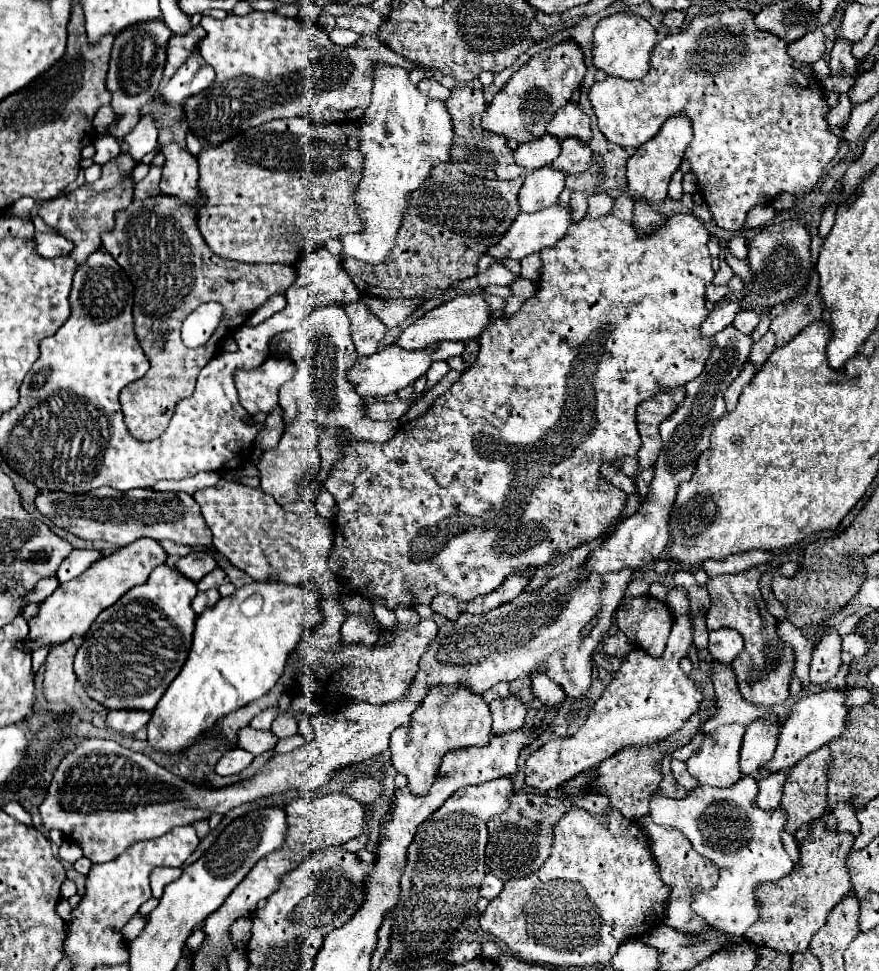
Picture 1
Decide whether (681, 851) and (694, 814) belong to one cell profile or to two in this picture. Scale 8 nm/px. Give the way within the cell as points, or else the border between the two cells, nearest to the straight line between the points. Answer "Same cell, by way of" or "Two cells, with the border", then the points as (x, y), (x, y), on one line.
Two cells, with the border (651, 818), (657, 825), (682, 831), (691, 842), (693, 849), (699, 855), (710, 859), (718, 867)

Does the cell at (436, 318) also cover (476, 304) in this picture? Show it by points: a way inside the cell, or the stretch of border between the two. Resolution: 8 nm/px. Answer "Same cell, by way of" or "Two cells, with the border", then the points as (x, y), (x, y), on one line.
Same cell, by way of (444, 322)

